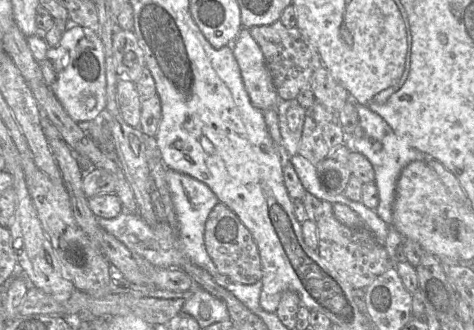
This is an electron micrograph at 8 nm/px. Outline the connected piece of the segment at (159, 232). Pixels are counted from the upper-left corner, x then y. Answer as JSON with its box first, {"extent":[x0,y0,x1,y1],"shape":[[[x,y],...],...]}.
{"extent":[98,169,219,278],"shape":[[[172,169],[166,172],[173,211],[166,220],[158,221],[156,226],[149,226],[139,214],[123,211],[112,219],[98,218],[103,230],[116,237],[135,256],[141,257],[155,267],[164,269],[181,269],[186,260],[206,270],[216,278],[219,273],[206,252],[204,245],[204,229],[209,213],[219,203],[214,192],[203,182]]]}

